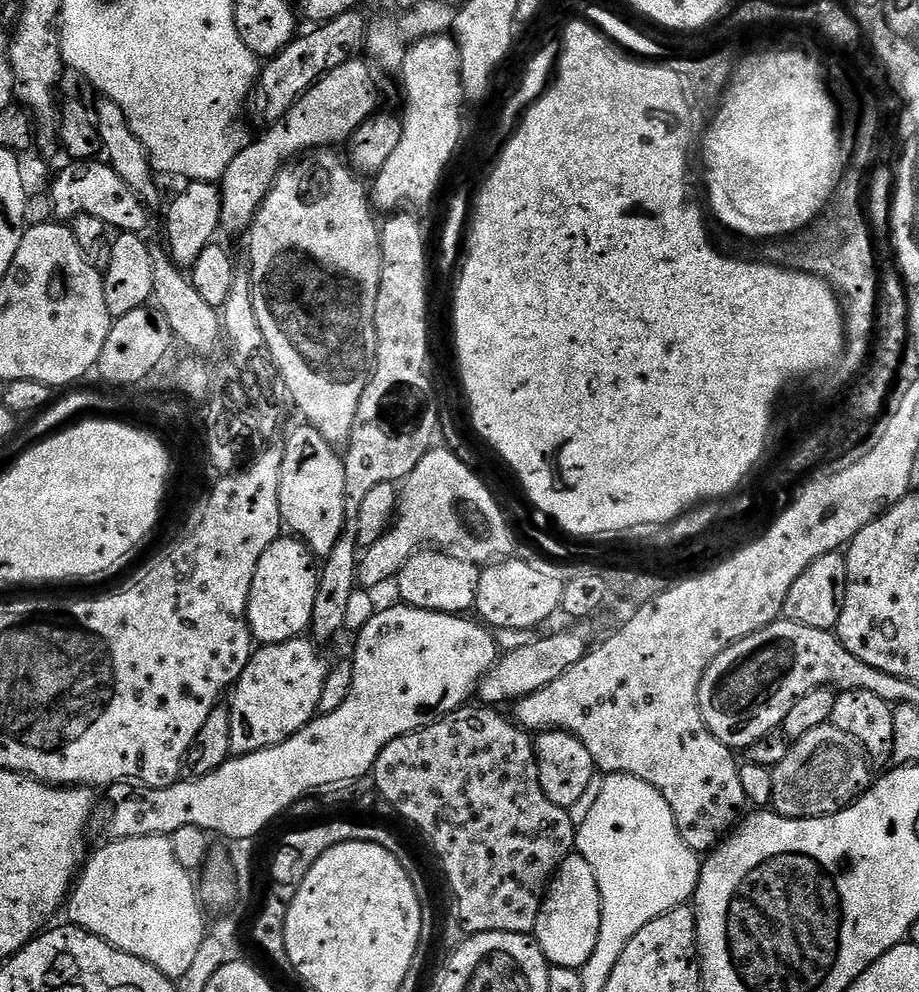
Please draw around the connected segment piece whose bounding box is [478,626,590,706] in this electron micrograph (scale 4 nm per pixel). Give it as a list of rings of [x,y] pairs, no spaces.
[[[572,626],[569,632],[556,632],[553,636],[544,636],[541,640],[532,640],[529,644],[524,644],[521,648],[516,648],[513,652],[508,652],[499,657],[496,665],[484,675],[478,689],[478,700],[484,706],[504,706],[509,702],[521,700],[523,696],[534,694],[550,682],[558,682],[570,666],[574,666],[587,652],[590,651],[588,644],[588,632],[584,626]]]

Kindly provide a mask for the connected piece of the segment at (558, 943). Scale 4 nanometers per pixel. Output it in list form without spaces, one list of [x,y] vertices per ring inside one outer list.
[[[578,854],[567,856],[548,886],[548,895],[544,897],[538,914],[534,939],[549,965],[580,970],[590,954],[594,954],[594,946],[598,946],[598,930],[601,926],[602,902],[598,878],[594,876],[594,870],[586,858]]]

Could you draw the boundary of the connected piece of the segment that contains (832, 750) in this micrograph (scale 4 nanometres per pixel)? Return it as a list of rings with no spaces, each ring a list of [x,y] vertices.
[[[830,722],[818,726],[795,741],[789,747],[786,758],[772,769],[774,794],[771,811],[795,820],[832,816],[843,808],[849,808],[872,787],[872,768],[874,764],[868,759],[868,751],[850,738],[846,730],[838,730]]]

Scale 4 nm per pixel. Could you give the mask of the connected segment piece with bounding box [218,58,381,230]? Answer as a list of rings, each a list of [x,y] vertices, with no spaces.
[[[360,59],[347,60],[342,62],[342,66],[330,70],[309,92],[305,92],[296,101],[295,106],[283,118],[264,130],[268,132],[245,144],[243,150],[234,158],[234,162],[226,166],[226,174],[218,181],[222,198],[221,229],[248,229],[260,208],[260,203],[266,198],[284,165],[291,164],[301,154],[313,150],[347,145],[358,126],[362,126],[362,122],[376,115],[381,107],[380,84],[372,73],[373,65],[368,65]]]

